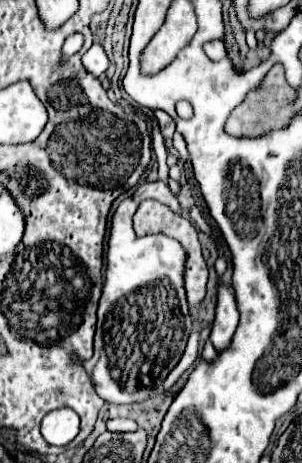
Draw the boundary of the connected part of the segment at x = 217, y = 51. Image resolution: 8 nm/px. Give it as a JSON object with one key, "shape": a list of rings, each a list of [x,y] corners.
{"shape":[[[212,40],[205,43],[203,49],[212,61],[220,61],[226,56],[224,44],[219,40]]]}

